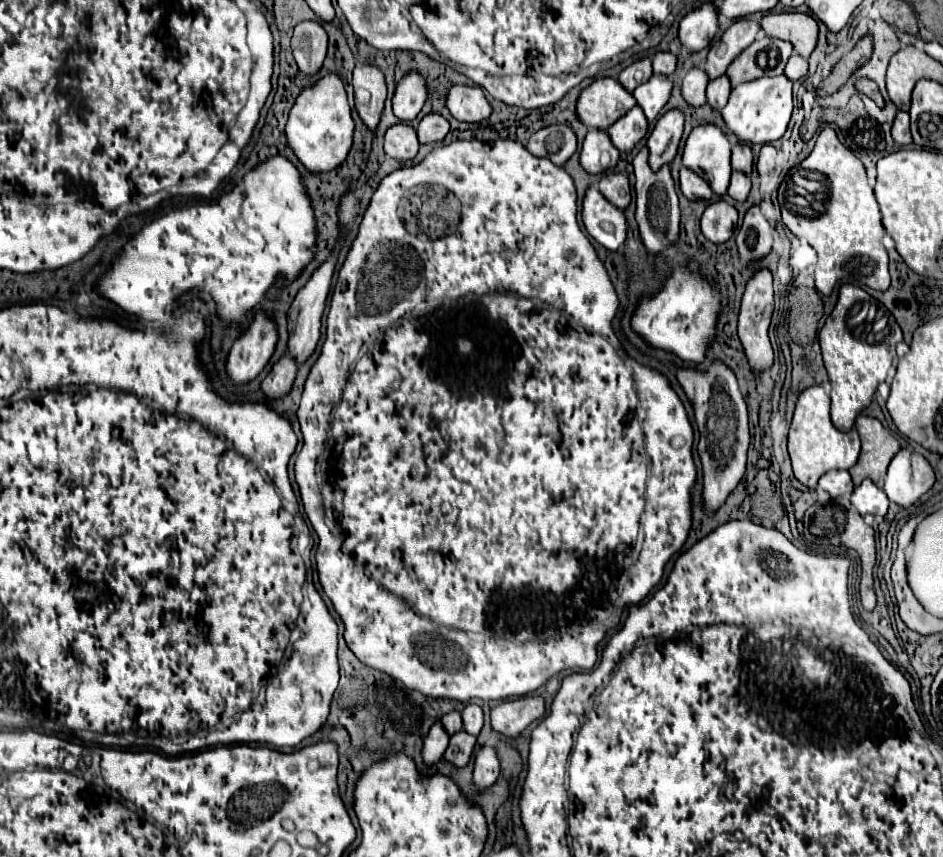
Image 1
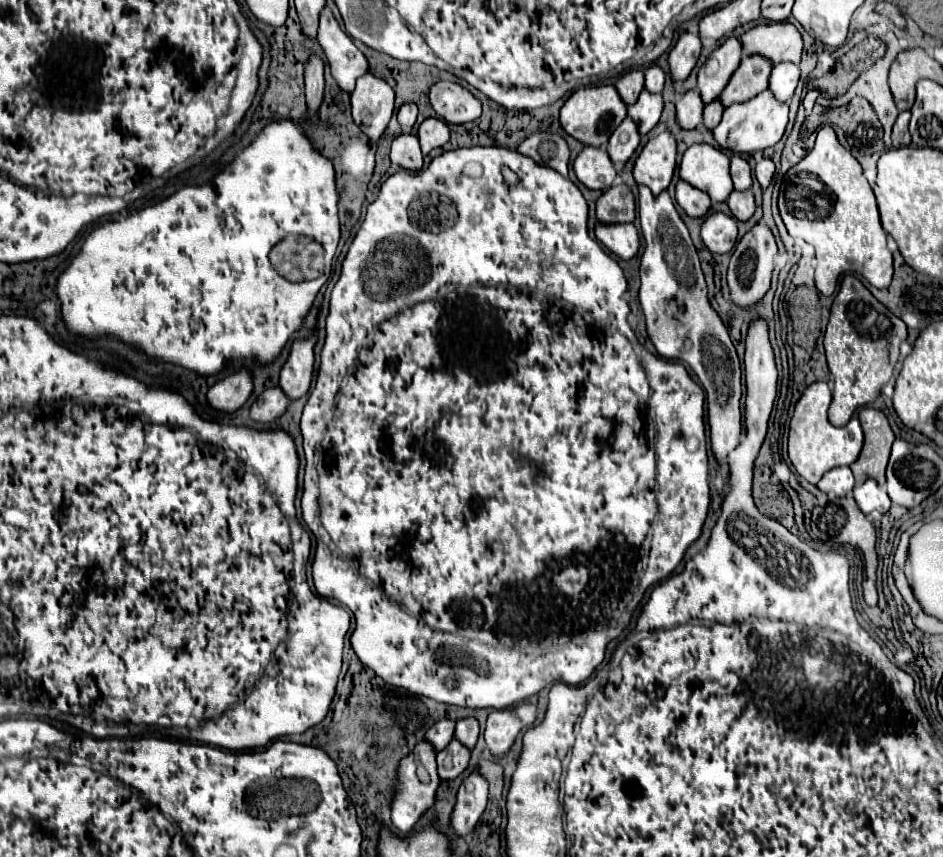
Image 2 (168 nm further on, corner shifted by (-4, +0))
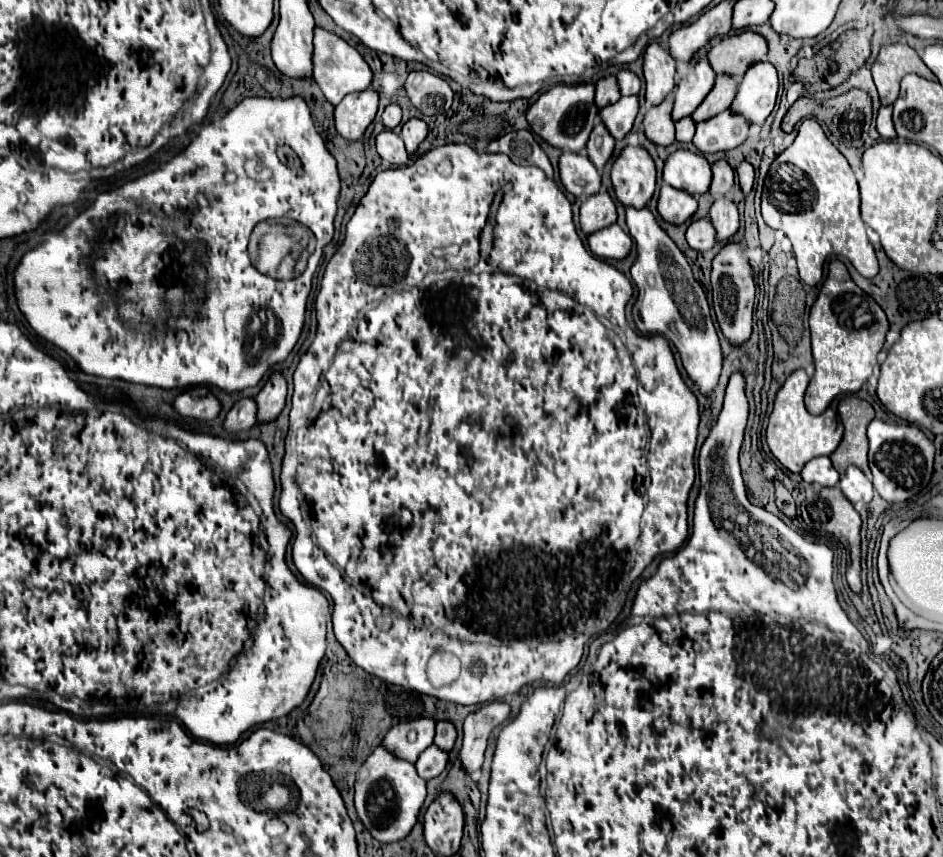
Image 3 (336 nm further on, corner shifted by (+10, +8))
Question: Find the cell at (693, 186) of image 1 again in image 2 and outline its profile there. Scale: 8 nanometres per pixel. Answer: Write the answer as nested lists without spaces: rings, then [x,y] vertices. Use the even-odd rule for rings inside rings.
[[[679,180],[679,184],[677,184],[677,204],[693,218],[703,216],[711,206],[709,196],[705,192],[701,192],[693,186],[687,186],[683,180]]]

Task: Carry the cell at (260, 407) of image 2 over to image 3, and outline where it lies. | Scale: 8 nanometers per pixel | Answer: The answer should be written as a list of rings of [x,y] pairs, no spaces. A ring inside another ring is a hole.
[[[243,398],[235,402],[235,406],[227,412],[223,420],[223,428],[231,434],[249,430],[255,424],[255,410],[257,410],[257,404],[251,398]]]

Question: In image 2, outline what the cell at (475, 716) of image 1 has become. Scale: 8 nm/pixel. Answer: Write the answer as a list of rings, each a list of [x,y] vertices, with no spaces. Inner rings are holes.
[[[467,716],[467,718],[457,720],[455,738],[457,738],[459,742],[463,742],[467,748],[473,748],[475,742],[477,742],[477,738],[479,738],[479,722],[477,722],[477,718]]]

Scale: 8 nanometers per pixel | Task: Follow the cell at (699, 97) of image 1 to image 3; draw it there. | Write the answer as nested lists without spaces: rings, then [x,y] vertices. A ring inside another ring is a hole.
[[[673,94],[667,96],[665,104],[651,108],[643,118],[645,136],[657,146],[671,146],[675,142],[675,124],[671,120]]]

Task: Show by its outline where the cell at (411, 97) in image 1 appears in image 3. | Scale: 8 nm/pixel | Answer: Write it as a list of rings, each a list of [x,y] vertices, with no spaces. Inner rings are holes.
[[[389,104],[385,108],[385,112],[383,112],[383,124],[385,124],[385,128],[393,130],[395,126],[399,126],[399,122],[401,122],[401,108],[399,108],[399,104]]]

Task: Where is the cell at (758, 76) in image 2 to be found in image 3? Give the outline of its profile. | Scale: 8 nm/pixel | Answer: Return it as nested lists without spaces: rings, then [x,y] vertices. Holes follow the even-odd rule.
[[[717,76],[713,90],[707,94],[707,98],[701,102],[701,106],[691,114],[693,122],[705,122],[723,110],[727,110],[735,98],[737,82],[731,76]]]

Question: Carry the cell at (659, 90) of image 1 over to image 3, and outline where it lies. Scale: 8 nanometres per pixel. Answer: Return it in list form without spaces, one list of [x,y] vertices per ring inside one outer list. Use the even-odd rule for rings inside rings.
[[[625,96],[619,102],[599,110],[599,118],[605,124],[607,132],[611,136],[615,136],[615,140],[623,140],[633,126],[637,110],[639,110],[639,98],[637,96]]]

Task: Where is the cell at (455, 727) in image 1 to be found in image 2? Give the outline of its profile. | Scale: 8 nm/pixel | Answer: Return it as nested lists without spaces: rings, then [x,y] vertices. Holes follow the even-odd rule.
[[[439,720],[427,730],[427,740],[435,746],[435,750],[443,750],[455,734],[455,722],[453,720]]]

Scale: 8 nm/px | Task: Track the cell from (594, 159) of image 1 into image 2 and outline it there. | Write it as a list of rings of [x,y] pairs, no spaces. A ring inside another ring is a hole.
[[[585,146],[581,150],[581,154],[577,156],[577,160],[573,164],[573,170],[575,170],[577,178],[587,188],[593,188],[593,190],[607,190],[617,176],[615,164],[607,156],[607,150],[591,148],[591,146]]]

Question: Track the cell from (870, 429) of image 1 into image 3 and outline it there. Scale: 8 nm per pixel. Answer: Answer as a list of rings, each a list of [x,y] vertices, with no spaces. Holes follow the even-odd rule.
[[[845,396],[839,406],[837,414],[843,422],[845,434],[837,450],[829,456],[833,462],[833,468],[837,468],[839,474],[847,470],[847,466],[857,466],[865,474],[869,472],[867,466],[867,424],[875,418],[873,406],[857,396]]]

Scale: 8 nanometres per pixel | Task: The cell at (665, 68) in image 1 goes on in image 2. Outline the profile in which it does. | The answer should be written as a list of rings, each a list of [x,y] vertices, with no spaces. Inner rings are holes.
[[[653,64],[653,66],[649,66],[645,70],[645,88],[649,92],[661,92],[663,86],[665,86],[665,78],[667,78],[665,70],[661,66]]]

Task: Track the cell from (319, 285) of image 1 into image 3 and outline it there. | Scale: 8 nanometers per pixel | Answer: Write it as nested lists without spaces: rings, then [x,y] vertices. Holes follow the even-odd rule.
[[[273,374],[261,392],[255,396],[257,404],[257,424],[273,422],[285,406],[287,398],[287,382],[281,374]]]

